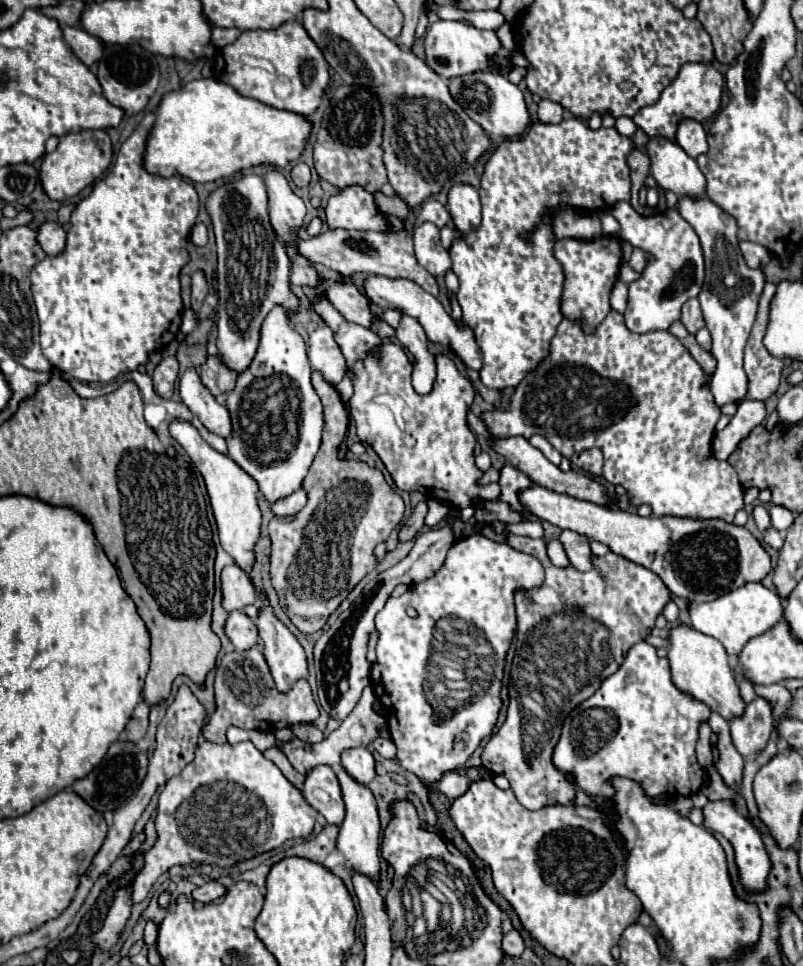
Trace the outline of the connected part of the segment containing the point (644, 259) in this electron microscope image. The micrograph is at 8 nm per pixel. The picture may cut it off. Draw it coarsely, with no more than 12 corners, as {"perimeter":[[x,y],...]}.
{"perimeter":[[633,248],[629,264],[633,270],[643,272],[649,262],[647,252]]}

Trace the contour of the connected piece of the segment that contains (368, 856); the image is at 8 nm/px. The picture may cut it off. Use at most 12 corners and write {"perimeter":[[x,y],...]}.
{"perimeter":[[337,768],[347,816],[345,866],[379,878],[379,816],[371,790]]}

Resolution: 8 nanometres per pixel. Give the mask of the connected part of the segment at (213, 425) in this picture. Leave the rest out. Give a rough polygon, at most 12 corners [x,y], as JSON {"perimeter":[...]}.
{"perimeter":[[195,370],[179,378],[179,394],[203,426],[231,438],[229,410],[215,402]]}

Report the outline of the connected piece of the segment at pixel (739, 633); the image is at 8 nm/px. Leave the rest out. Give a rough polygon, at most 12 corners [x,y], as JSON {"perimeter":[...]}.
{"perimeter":[[747,582],[691,610],[693,628],[739,656],[783,618],[781,596]]}

